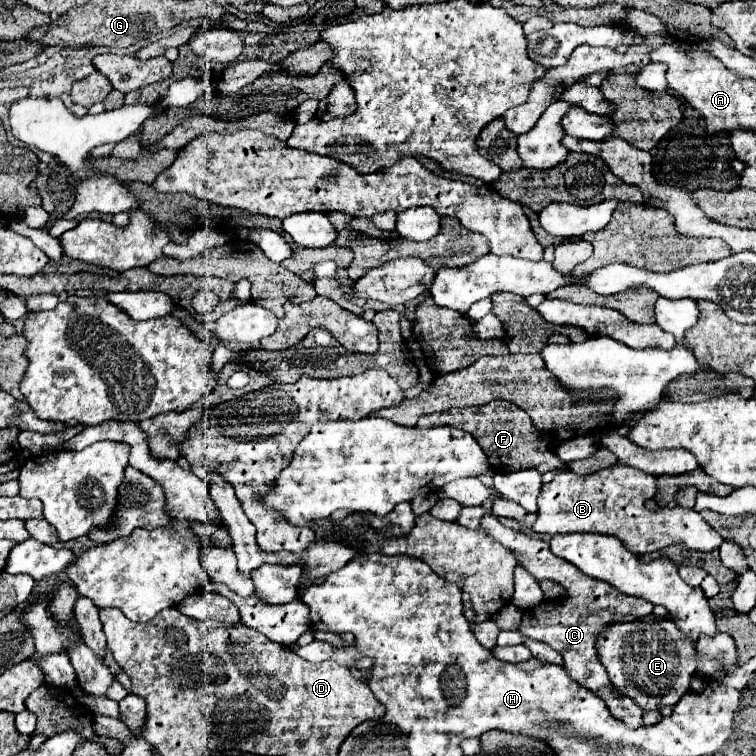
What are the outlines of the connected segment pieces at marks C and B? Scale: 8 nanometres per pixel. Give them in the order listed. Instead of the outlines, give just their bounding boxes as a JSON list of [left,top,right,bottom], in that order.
[[481,513,653,729],[533,463,723,555]]

